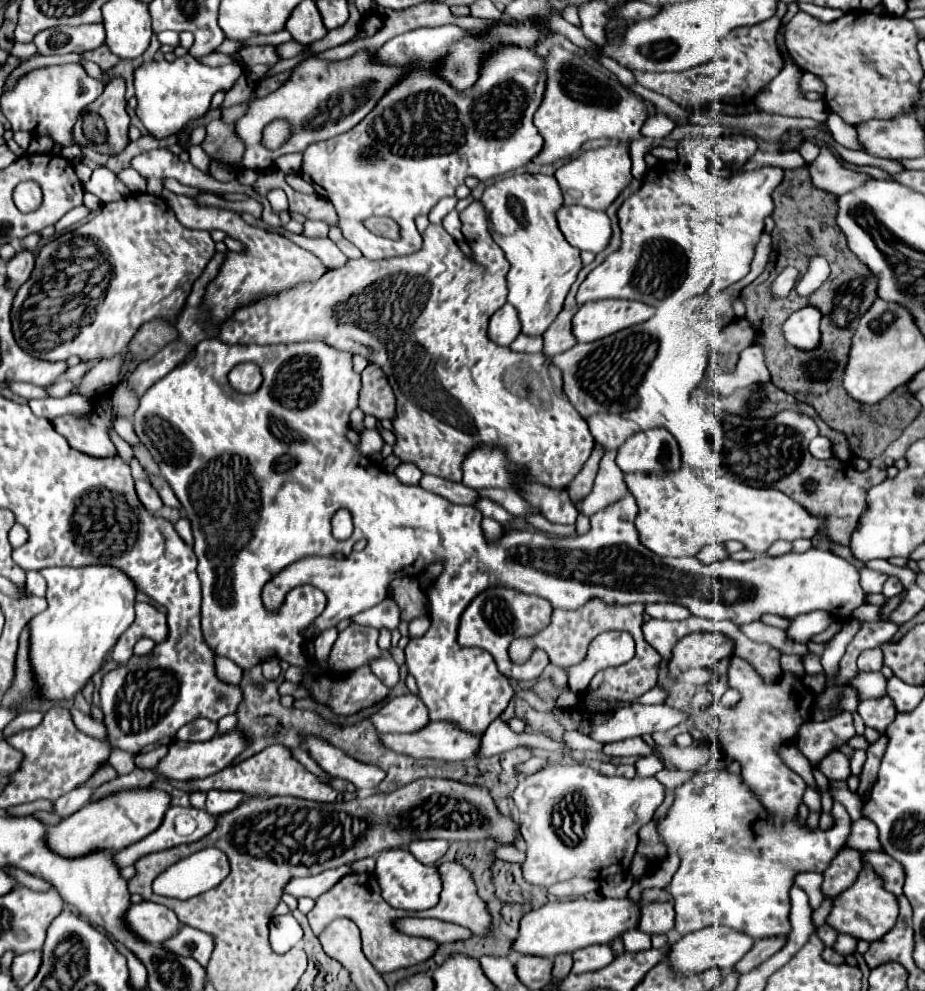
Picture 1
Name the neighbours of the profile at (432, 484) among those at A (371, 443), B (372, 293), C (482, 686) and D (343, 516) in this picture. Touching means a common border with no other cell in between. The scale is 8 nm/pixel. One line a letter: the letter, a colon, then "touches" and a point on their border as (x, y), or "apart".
A: apart
B: touches (442, 477)
C: touches (443, 497)
D: apart

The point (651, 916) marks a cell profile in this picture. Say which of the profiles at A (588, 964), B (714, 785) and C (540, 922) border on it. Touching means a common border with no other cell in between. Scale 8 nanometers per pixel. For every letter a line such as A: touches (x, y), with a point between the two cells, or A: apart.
A: apart
B: touches (674, 918)
C: touches (639, 914)

